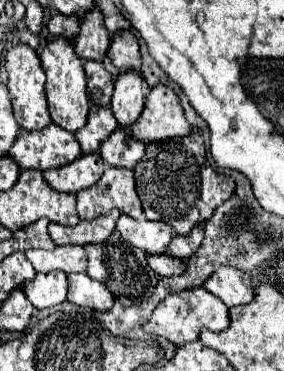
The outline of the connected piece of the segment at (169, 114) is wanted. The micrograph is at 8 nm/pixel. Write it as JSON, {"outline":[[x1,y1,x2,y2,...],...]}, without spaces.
{"outline":[[155,86,147,96,141,118,131,126,131,136,141,142,161,142,169,138,183,138,191,132,183,116,177,94,169,86]]}

